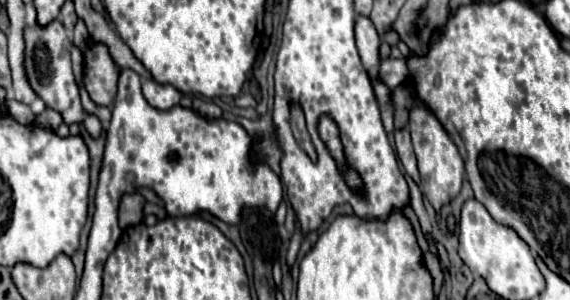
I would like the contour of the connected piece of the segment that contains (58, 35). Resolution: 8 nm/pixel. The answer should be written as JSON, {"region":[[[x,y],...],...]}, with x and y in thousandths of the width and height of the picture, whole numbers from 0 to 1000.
{"region":[[[93,67],[82,87],[58,87],[58,93],[44,93],[44,227],[51,247],[51,273],[58,287],[58,300],[65,307],[68,327],[75,327],[82,340],[82,353],[96,360],[100,373],[107,373],[111,400],[118,413],[125,407],[149,407],[153,433],[163,453],[174,453],[177,440],[177,407],[167,387],[153,387],[142,360],[139,340],[139,287],[132,273],[128,233],[125,233],[125,133],[114,113],[114,93],[104,67]]]}

